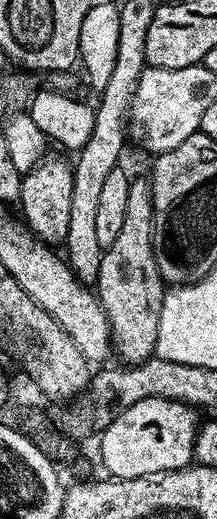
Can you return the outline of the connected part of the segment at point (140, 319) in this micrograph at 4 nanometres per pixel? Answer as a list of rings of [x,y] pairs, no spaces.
[[[147,175],[130,179],[130,194],[126,205],[126,219],[114,246],[104,250],[102,266],[98,270],[98,278],[94,291],[100,298],[100,304],[106,310],[108,321],[112,327],[112,346],[115,355],[121,356],[125,365],[140,364],[154,355],[158,342],[158,318],[162,314],[162,302],[166,285],[158,274],[158,262],[154,262],[154,246],[152,245],[152,182]]]

